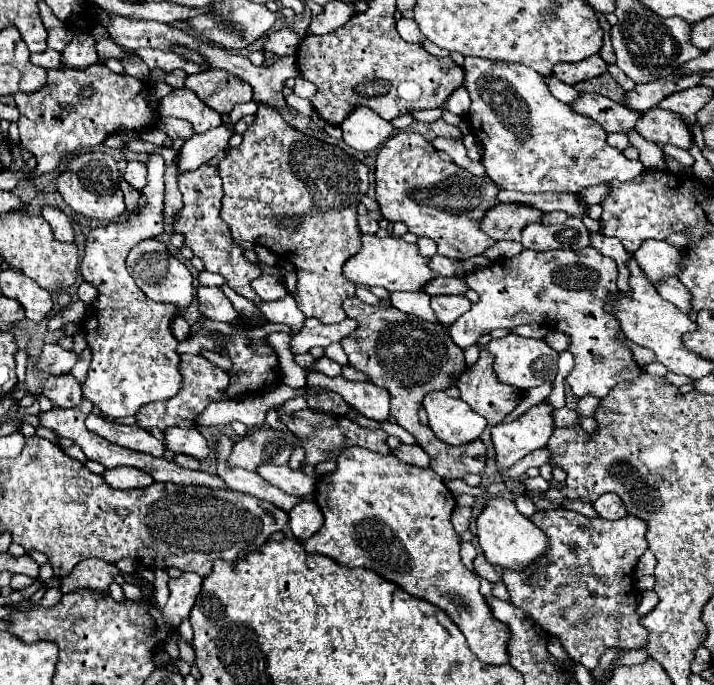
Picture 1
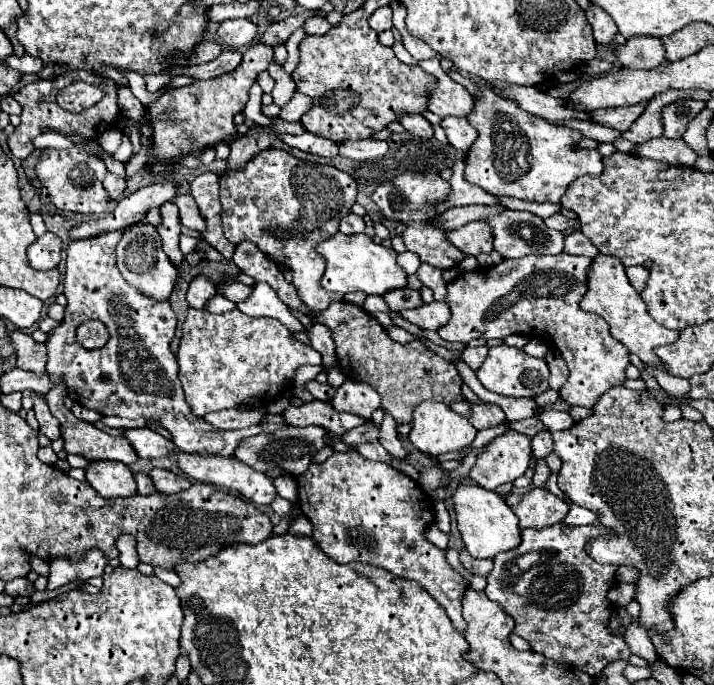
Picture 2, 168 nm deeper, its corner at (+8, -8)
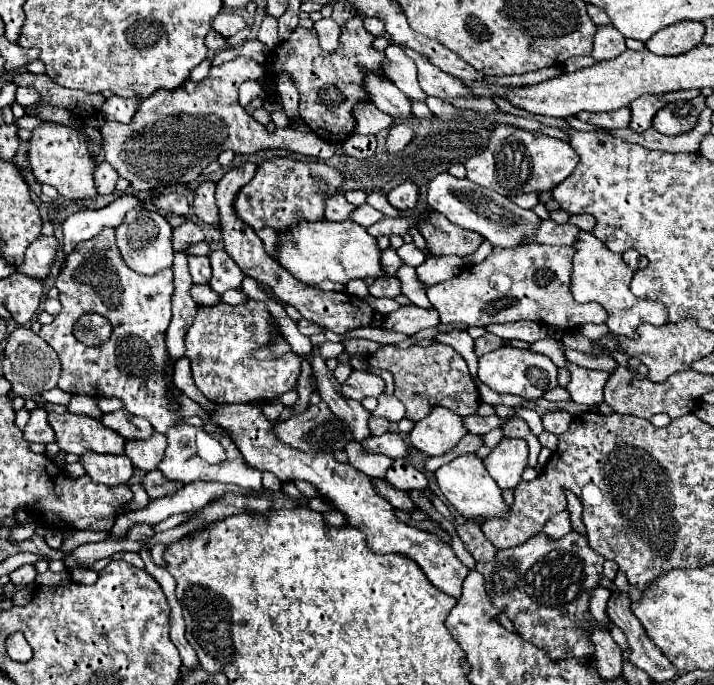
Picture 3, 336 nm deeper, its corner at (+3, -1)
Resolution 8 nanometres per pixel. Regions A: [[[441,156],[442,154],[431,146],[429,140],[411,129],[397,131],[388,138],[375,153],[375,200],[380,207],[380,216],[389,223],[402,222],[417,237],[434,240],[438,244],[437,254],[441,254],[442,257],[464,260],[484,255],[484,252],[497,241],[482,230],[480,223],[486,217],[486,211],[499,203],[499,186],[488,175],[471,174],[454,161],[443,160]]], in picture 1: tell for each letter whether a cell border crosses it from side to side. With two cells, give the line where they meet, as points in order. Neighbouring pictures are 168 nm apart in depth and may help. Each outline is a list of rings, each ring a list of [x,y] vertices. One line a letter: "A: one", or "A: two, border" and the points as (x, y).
A: one

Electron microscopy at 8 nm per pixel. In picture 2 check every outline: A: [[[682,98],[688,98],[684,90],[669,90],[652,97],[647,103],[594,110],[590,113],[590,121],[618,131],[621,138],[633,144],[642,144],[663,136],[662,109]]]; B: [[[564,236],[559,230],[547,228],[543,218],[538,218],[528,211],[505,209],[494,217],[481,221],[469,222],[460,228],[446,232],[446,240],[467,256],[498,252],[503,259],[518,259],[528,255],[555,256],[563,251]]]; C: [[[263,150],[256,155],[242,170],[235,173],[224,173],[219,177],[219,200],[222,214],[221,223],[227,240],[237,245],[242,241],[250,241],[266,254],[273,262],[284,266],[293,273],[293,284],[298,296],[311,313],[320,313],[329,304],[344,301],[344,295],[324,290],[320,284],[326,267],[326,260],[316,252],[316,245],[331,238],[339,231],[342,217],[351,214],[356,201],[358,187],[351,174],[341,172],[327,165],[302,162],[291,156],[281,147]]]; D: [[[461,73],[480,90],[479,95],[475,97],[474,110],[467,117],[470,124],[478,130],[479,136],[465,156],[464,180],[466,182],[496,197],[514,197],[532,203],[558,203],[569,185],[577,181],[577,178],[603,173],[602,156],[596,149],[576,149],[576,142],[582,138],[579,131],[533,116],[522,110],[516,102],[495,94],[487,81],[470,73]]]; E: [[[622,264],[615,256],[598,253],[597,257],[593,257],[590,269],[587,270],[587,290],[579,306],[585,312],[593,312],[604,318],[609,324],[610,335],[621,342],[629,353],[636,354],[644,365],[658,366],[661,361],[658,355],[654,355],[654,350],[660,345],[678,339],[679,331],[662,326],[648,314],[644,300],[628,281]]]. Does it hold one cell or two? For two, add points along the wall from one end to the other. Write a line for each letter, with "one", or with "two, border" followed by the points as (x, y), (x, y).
A: two, border (647, 103), (631, 126), (621, 133)
B: two, border (481, 221), (492, 232), (493, 249)
C: one
D: one
E: one

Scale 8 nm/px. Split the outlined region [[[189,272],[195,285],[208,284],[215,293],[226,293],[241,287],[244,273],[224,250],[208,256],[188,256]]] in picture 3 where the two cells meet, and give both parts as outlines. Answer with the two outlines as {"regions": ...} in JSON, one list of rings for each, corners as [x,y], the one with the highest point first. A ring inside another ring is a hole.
{"regions":[[[[224,250],[212,251],[209,255],[212,277],[208,285],[215,293],[226,293],[230,289],[241,287],[244,273]]],[[[188,256],[188,266],[195,285],[208,284],[212,277],[212,269],[208,256]]]]}

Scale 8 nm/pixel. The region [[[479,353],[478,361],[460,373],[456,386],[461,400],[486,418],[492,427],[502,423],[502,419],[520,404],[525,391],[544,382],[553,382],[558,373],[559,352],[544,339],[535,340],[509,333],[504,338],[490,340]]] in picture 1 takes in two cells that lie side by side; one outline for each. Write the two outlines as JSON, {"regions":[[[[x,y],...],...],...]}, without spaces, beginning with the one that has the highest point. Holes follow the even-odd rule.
{"regions":[[[[509,333],[504,338],[492,339],[484,346],[487,352],[493,354],[493,368],[499,382],[514,386],[523,392],[529,388],[540,386],[544,382],[553,382],[559,368],[559,352],[552,349],[544,339],[526,338],[515,333]]],[[[481,347],[479,351],[480,358],[473,365],[467,367],[460,373],[460,377],[456,382],[456,386],[458,387],[459,397],[461,400],[464,400],[474,412],[481,414],[486,421],[488,421],[489,426],[497,426],[502,423],[502,419],[505,418],[507,414],[510,414],[512,410],[520,404],[522,401],[524,392],[515,389],[514,386],[509,386],[499,382],[499,378],[497,374],[495,374],[495,370],[493,368],[493,363],[495,357],[484,347]]]]}

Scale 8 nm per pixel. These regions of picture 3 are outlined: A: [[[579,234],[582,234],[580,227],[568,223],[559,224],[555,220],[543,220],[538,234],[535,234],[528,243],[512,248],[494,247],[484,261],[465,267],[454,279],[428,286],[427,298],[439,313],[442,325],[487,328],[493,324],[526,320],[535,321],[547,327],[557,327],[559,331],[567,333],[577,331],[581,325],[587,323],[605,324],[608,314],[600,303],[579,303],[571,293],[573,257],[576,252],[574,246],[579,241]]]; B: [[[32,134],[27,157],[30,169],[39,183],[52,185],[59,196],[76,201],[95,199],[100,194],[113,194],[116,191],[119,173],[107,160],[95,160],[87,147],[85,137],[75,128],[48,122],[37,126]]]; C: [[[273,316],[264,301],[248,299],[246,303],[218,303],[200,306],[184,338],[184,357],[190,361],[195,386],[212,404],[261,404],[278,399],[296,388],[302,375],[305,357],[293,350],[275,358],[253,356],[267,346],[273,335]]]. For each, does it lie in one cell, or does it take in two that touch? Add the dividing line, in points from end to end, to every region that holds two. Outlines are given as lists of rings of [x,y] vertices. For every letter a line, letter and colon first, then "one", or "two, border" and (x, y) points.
A: two, border (529, 242), (551, 244), (573, 246)
B: two, border (99, 161), (94, 170), (94, 184), (100, 193)
C: one

